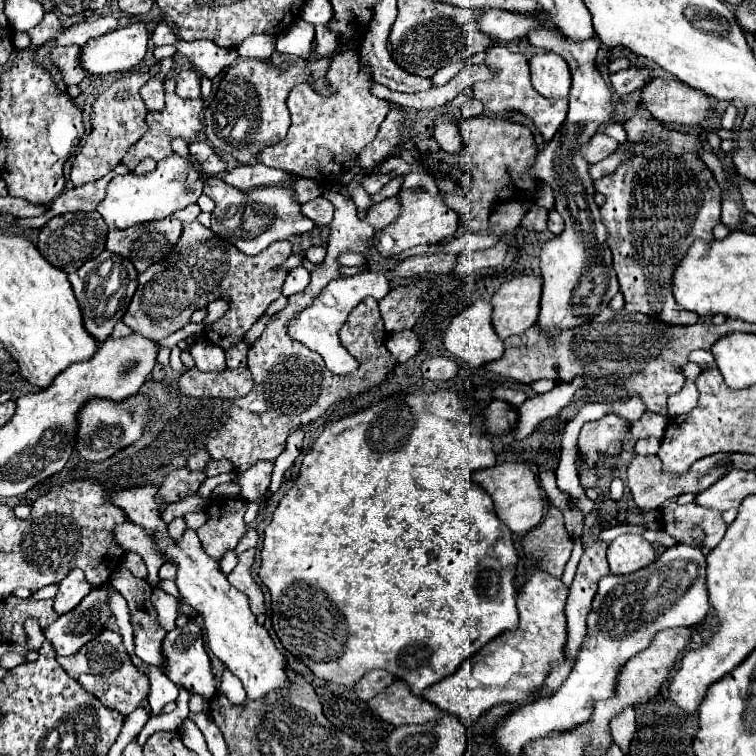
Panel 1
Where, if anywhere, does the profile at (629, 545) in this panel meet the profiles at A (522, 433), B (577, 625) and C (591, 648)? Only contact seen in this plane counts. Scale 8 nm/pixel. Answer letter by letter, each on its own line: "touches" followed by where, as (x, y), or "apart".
A: apart
B: touches (606, 558)
C: touches (635, 572)

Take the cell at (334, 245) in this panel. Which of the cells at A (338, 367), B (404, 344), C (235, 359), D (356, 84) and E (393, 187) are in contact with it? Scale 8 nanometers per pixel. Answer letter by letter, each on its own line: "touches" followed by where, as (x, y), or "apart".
A: touches (337, 334)
B: touches (388, 349)
C: touches (247, 356)
D: touches (330, 182)
E: touches (384, 199)

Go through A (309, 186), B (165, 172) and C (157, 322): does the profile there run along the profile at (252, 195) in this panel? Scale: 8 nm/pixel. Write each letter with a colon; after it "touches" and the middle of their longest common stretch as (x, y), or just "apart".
A: touches (295, 198)
B: touches (208, 178)
C: touches (239, 248)

